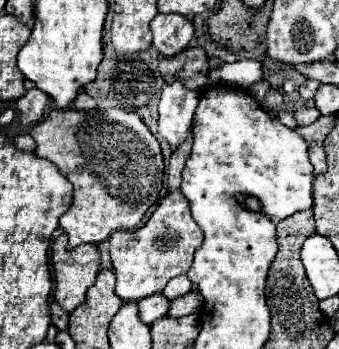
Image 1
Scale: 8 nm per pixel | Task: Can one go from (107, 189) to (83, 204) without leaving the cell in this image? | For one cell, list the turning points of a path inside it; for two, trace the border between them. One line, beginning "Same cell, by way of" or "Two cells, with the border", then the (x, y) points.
Same cell, by way of (94, 194)

